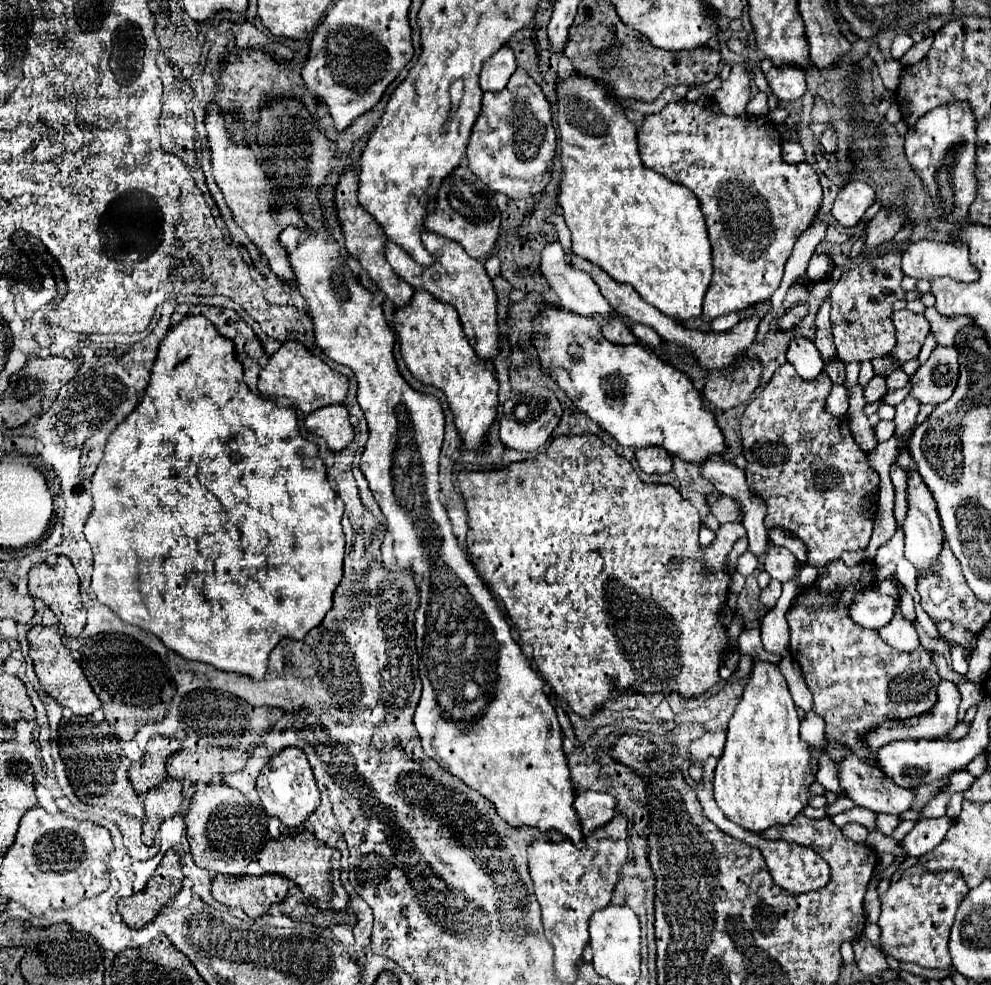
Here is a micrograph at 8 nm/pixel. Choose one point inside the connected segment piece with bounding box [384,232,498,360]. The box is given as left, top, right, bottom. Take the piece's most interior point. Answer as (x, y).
(455, 278)

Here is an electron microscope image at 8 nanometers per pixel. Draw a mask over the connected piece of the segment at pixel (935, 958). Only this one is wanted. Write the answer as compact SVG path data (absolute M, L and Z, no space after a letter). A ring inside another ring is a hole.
M918 864L910 866L906 872L902 872L900 880L890 884L886 894L880 898L882 912L880 912L878 926L882 930L882 934L880 934L882 950L900 962L914 962L922 968L950 968L952 958L948 952L948 936L950 936L950 928L954 924L956 910L958 910L960 902L966 898L966 894L968 894L968 886L964 884L964 880L958 872L952 870L952 872L932 874L932 872L924 872L924 868L920 868Z

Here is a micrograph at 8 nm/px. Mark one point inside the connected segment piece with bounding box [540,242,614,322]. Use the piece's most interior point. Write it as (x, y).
(577, 292)

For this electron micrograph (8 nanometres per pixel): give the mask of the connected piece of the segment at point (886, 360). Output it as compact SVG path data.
M890 356L876 358L871 361L876 375L889 376L894 370L899 368L900 363Z

